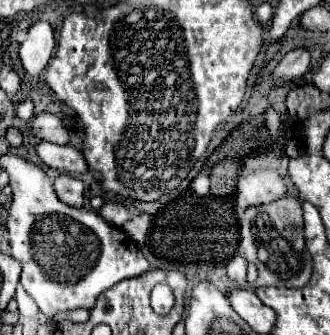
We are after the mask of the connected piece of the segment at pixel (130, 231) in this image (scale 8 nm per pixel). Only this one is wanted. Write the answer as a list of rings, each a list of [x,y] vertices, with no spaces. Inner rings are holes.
[[[136,214],[134,218],[130,218],[122,230],[138,244],[144,244],[146,234],[148,234],[148,226],[150,226],[150,216],[148,214]]]

